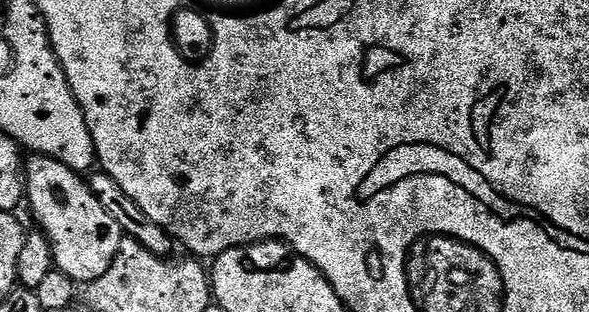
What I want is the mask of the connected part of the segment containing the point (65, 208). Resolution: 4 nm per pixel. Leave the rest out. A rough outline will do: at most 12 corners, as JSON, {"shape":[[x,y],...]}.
{"shape":[[51,157],[24,165],[24,197],[54,269],[100,279],[120,223]]}

